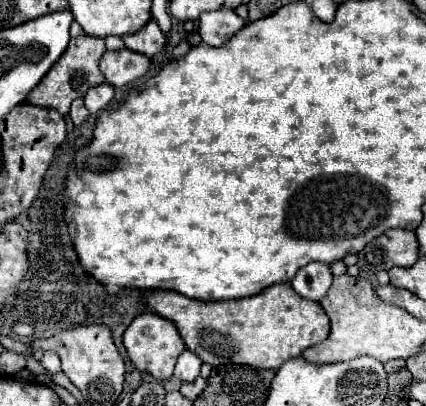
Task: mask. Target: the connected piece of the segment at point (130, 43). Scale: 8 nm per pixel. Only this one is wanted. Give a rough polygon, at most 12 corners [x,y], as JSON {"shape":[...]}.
{"shape":[[156,19],[138,33],[124,35],[128,49],[152,59],[166,37]]}

